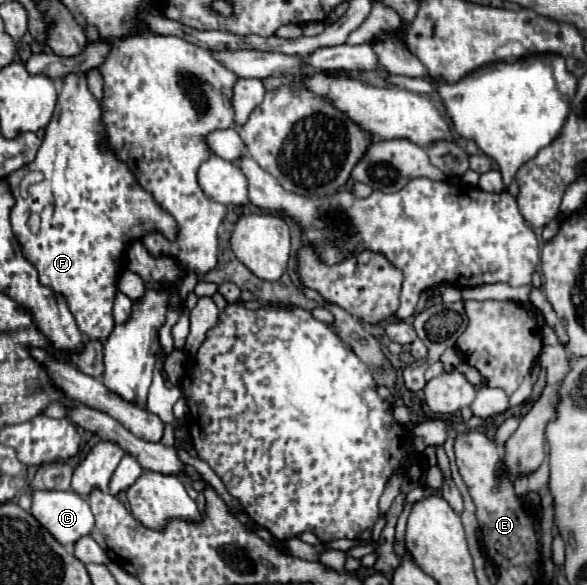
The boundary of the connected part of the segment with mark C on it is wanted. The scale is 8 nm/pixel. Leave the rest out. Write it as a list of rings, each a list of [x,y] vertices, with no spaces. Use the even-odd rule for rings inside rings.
[[[33,490],[31,514],[63,546],[71,546],[81,536],[87,536],[95,524],[85,498],[73,490]]]

